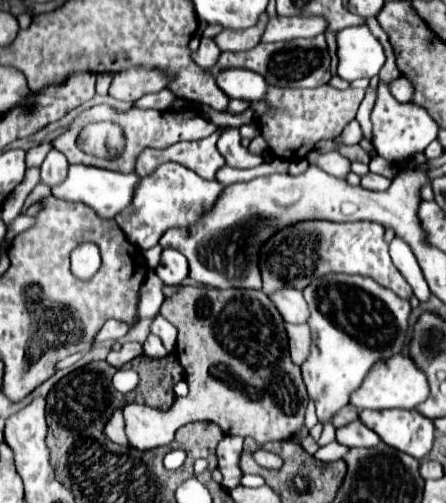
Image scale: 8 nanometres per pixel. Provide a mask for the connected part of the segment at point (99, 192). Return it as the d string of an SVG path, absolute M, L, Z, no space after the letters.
M70 165L68 175L62 183L54 185L50 191L54 197L64 199L64 201L80 201L88 207L92 207L100 217L104 219L114 219L128 201L132 201L132 189L136 187L138 175L124 175L116 171L106 171L98 167L88 167L88 165Z

